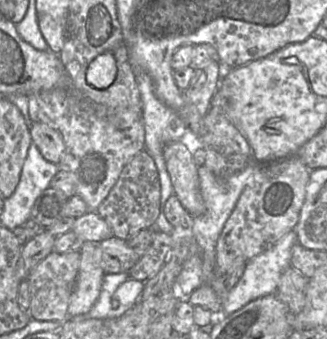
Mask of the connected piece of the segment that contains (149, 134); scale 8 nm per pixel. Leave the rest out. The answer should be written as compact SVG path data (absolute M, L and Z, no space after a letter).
M144 73L138 75L138 87L142 101L143 119L145 127L145 147L144 149L152 157L155 162L159 181L161 186L160 192L160 213L155 222L155 228L163 233L170 234L173 231L173 226L168 222L165 215L165 205L168 198L174 193L173 186L169 173L167 171L166 163L164 160L163 150L164 147L171 142L180 141L181 137L186 133L186 125L180 116L171 108L161 102L155 94L154 86L151 78Z

